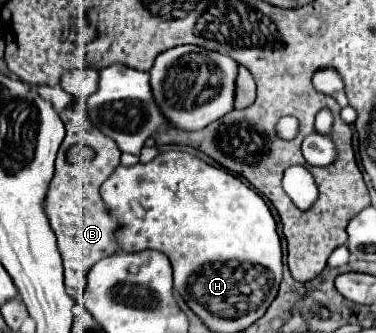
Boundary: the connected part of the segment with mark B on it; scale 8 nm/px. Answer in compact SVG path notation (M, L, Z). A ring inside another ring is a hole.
M66 109L60 117L66 127L66 139L62 141L62 147L56 157L56 171L54 171L54 179L50 181L50 187L48 187L48 193L44 199L44 211L46 211L48 223L54 231L54 235L58 239L58 251L64 261L64 283L68 287L76 289L76 293L80 293L84 289L84 277L90 271L90 267L96 261L116 253L114 219L108 217L98 189L118 167L120 149L116 147L116 143L110 137L106 137L102 131L98 131L92 125L92 121L88 119L88 115L84 111ZM74 145L92 147L96 151L96 157L92 161L78 163L78 165L66 163L64 153L66 153L66 149L70 149Z

